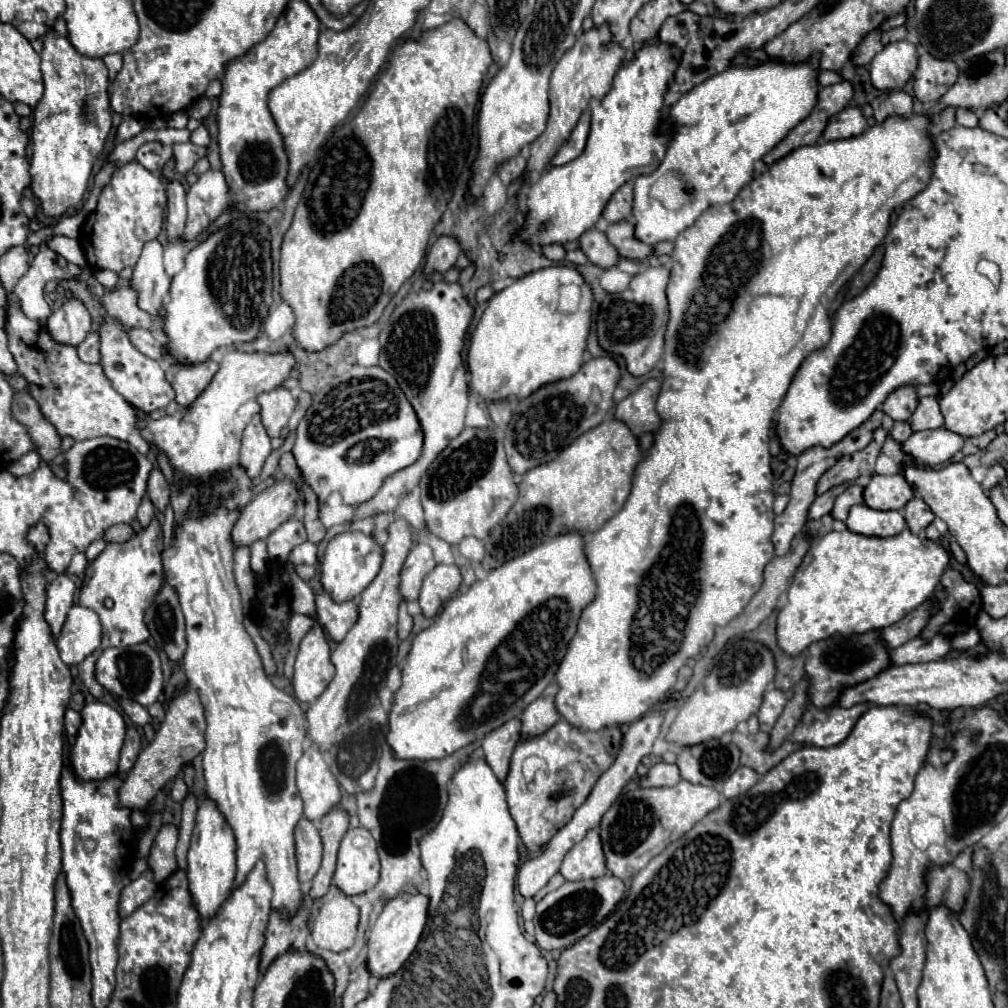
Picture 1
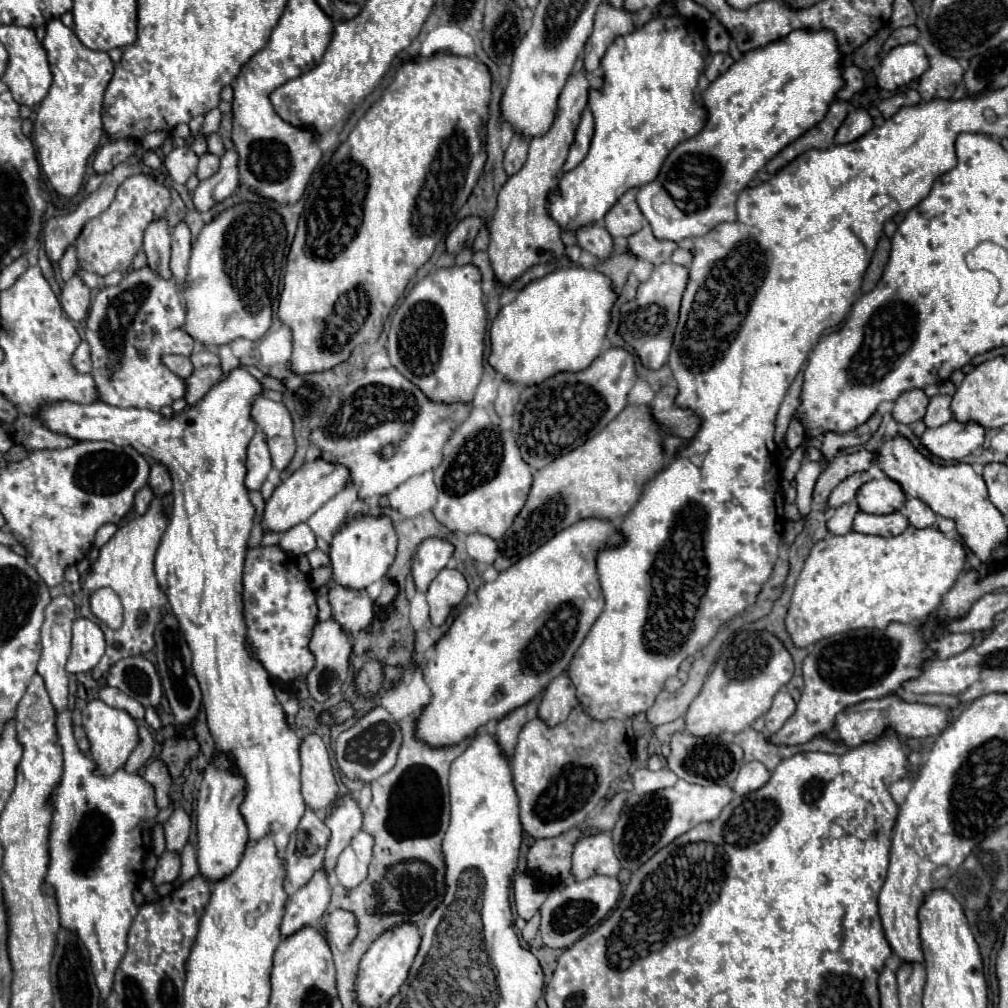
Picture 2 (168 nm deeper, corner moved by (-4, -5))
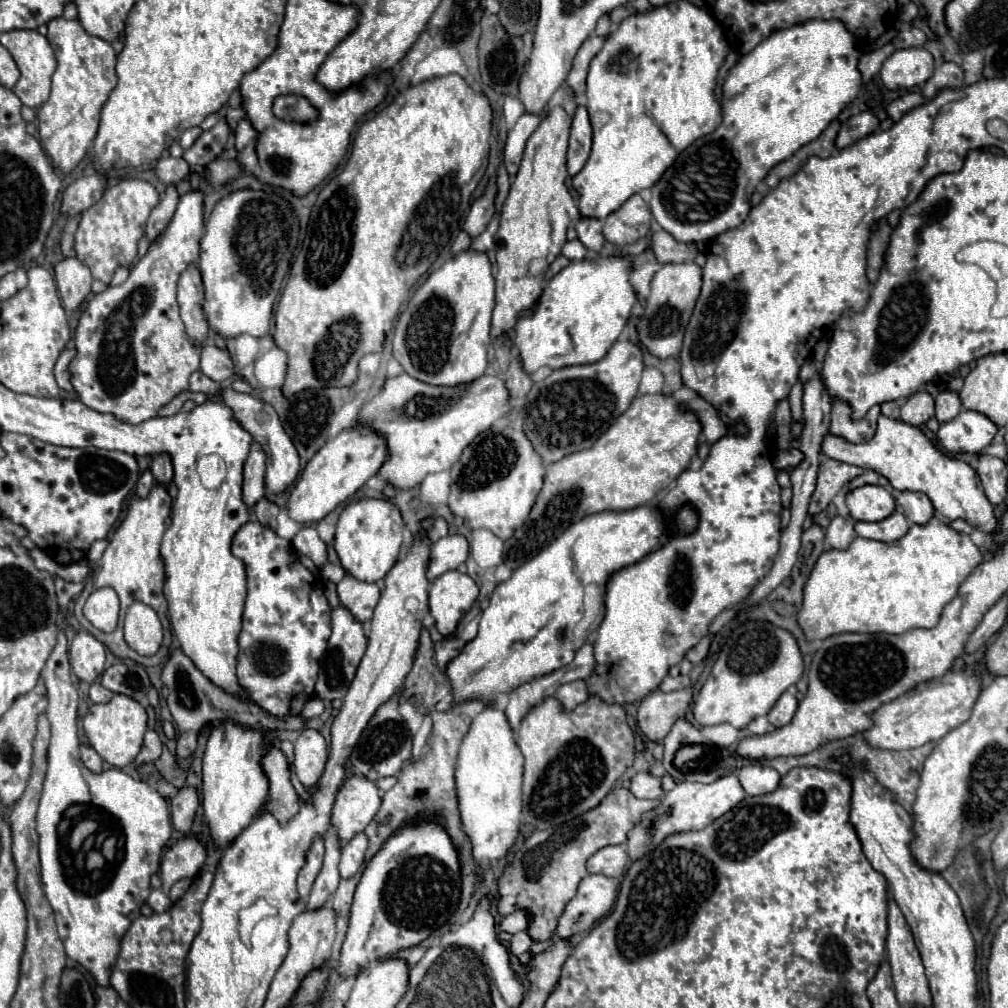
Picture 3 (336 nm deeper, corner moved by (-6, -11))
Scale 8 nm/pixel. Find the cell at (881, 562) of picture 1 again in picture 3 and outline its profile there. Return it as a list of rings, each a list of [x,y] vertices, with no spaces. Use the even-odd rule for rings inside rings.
[[[931,517],[925,525],[911,525],[907,535],[893,543],[881,543],[857,537],[849,549],[825,551],[803,589],[803,607],[797,615],[807,639],[827,639],[837,633],[905,633],[917,627],[935,627],[943,607],[957,595],[959,585],[983,561],[979,547],[967,537],[959,535],[947,523]]]

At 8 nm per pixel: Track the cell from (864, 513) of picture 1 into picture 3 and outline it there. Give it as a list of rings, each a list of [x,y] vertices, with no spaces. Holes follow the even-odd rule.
[[[895,511],[887,519],[877,521],[877,523],[861,523],[859,521],[859,523],[855,523],[855,531],[859,537],[891,543],[891,541],[901,539],[909,531],[909,521],[905,519],[903,513]]]

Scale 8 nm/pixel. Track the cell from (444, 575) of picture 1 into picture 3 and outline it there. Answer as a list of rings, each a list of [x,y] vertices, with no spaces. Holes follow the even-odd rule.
[[[447,571],[441,577],[437,577],[433,581],[431,589],[429,589],[429,609],[431,609],[431,615],[435,617],[437,631],[441,635],[449,637],[455,631],[455,627],[457,627],[459,619],[463,617],[463,613],[467,613],[473,607],[477,595],[479,595],[479,587],[477,587],[477,583],[467,573]]]

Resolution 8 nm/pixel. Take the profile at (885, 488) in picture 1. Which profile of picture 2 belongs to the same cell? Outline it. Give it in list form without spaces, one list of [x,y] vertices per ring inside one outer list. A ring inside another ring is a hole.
[[[889,477],[867,481],[857,491],[857,503],[859,509],[873,515],[887,515],[893,511],[899,511],[901,505],[905,505],[907,497],[897,485],[897,481],[889,481]]]

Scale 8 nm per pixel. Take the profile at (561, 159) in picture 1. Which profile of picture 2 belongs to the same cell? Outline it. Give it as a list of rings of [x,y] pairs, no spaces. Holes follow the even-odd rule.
[[[589,109],[583,111],[581,115],[581,123],[579,123],[579,129],[575,133],[575,141],[569,149],[569,155],[567,155],[567,161],[563,165],[563,171],[571,171],[575,169],[587,155],[589,151],[589,143],[591,143],[591,137],[593,137],[593,115]]]

